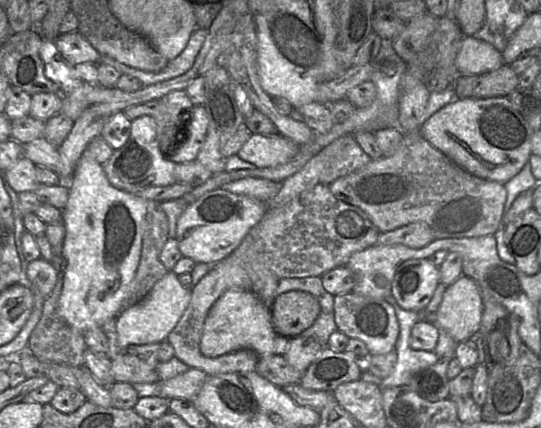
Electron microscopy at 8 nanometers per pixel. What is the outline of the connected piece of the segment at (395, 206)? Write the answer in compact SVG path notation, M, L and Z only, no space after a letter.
M403 132L402 141L393 155L382 156L379 159L371 159L361 169L331 182L328 185L328 188L337 199L363 210L380 233L389 232L411 223L423 222L431 228L434 235L434 240L494 235L494 233L496 233L502 225L504 205L507 197L505 186L502 183L485 180L466 172L453 163L447 156L438 151L434 146L432 146L426 139L424 139L420 132Z

